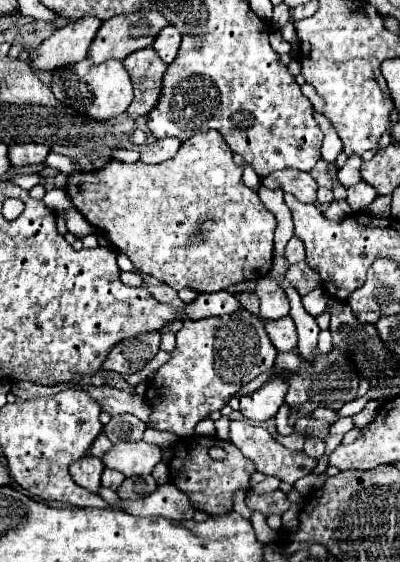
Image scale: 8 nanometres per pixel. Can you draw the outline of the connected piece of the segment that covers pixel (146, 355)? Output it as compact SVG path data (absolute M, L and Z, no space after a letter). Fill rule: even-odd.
M159 331L123 339L109 351L109 355L103 363L103 369L111 369L121 375L137 373L157 355L159 341L161 341Z

